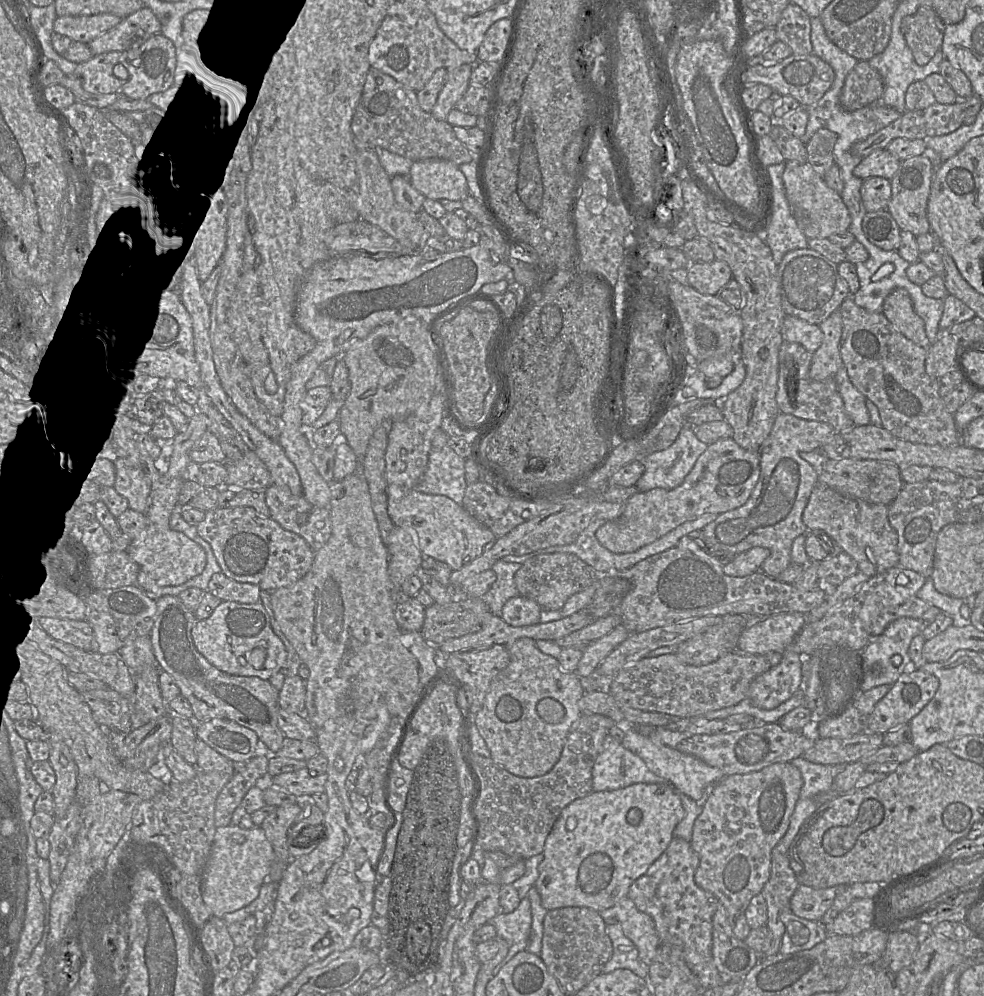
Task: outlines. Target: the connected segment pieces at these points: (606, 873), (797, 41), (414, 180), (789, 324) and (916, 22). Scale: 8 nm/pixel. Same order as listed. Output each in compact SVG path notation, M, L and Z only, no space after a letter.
M636 783L617 790L594 791L583 798L574 800L564 808L558 818L543 852L545 859L539 865L539 877L535 883L535 887L540 895L543 907L547 911L565 907L586 907L597 912L613 907L620 900L628 896L631 884L644 875L649 867L665 852L673 839L675 827L683 819L684 815L685 811L681 803L679 792L671 784Z
M790 2L775 26L777 39L787 44L793 54L812 54L810 20L800 6Z
M443 159L413 162L409 180L428 199L462 201L469 195L467 179L456 164Z
M786 315L782 324L783 341L800 343L814 353L823 341L823 333L817 324L810 324L796 316Z
M922 4L914 14L902 19L902 33L919 65L927 64L942 50L945 28L946 24L928 4Z

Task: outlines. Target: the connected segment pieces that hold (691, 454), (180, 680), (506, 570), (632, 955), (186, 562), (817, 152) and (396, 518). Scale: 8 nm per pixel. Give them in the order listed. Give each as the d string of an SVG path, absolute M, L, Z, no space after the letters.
M685 424L670 447L640 460L645 471L635 483L639 492L654 488L673 489L684 481L699 456L708 448L707 444L696 437L694 426Z
M163 596L156 600L155 622L150 632L152 650L161 669L168 673L180 688L181 695L191 704L195 720L204 723L214 718L234 721L253 730L271 754L282 748L285 736L278 727L279 692L269 680L258 677L235 676L224 673L210 664L196 649L192 640L192 628L196 624L195 614L190 612L178 596Z
M498 560L492 570L496 573L496 580L489 591L481 597L489 606L493 615L502 616L502 608L512 597L520 595L514 582L514 575L522 567L522 564Z
M616 921L606 924L606 933L612 942L613 953L602 972L628 969L639 977L648 979L648 966L639 959L636 946L624 935L620 923Z
M197 412L189 420L187 427L173 438L169 467L156 482L152 482L151 504L146 512L147 527L137 538L131 540L126 552L158 586L178 586L200 575L206 566L203 548L185 534L174 531L169 526L171 513L178 504L182 485L188 480L190 452L210 426L210 420L202 412Z
M821 128L806 144L807 162L821 177L824 177L834 164L833 149L836 140L837 135L834 132Z
M387 483L387 510L395 526L414 530L416 543L424 557L444 562L452 571L460 570L481 556L484 546L496 540L488 527L447 496L426 494L416 488L403 490Z

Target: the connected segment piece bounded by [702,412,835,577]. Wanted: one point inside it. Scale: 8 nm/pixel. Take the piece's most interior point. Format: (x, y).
(772, 516)

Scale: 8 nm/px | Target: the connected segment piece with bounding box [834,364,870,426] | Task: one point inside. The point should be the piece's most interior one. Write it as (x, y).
(854, 401)

